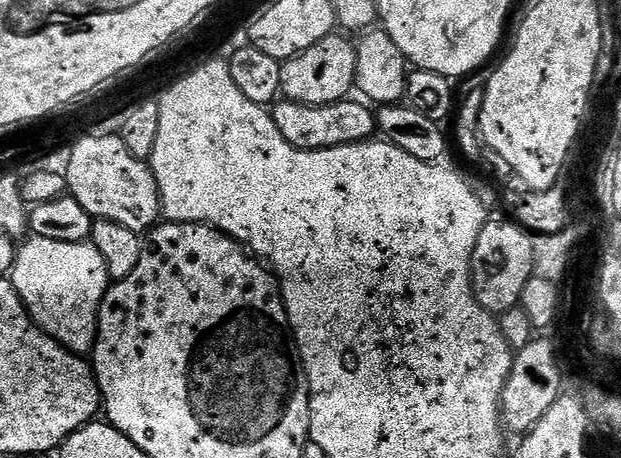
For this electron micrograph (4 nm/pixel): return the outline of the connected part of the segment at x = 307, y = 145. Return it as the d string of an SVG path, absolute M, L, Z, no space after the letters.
M281 98L272 105L271 115L275 126L279 126L279 134L283 134L283 138L287 138L291 146L304 152L334 148L344 144L359 144L362 140L370 139L378 131L377 117L368 103L353 99L346 98L323 106L307 106Z

